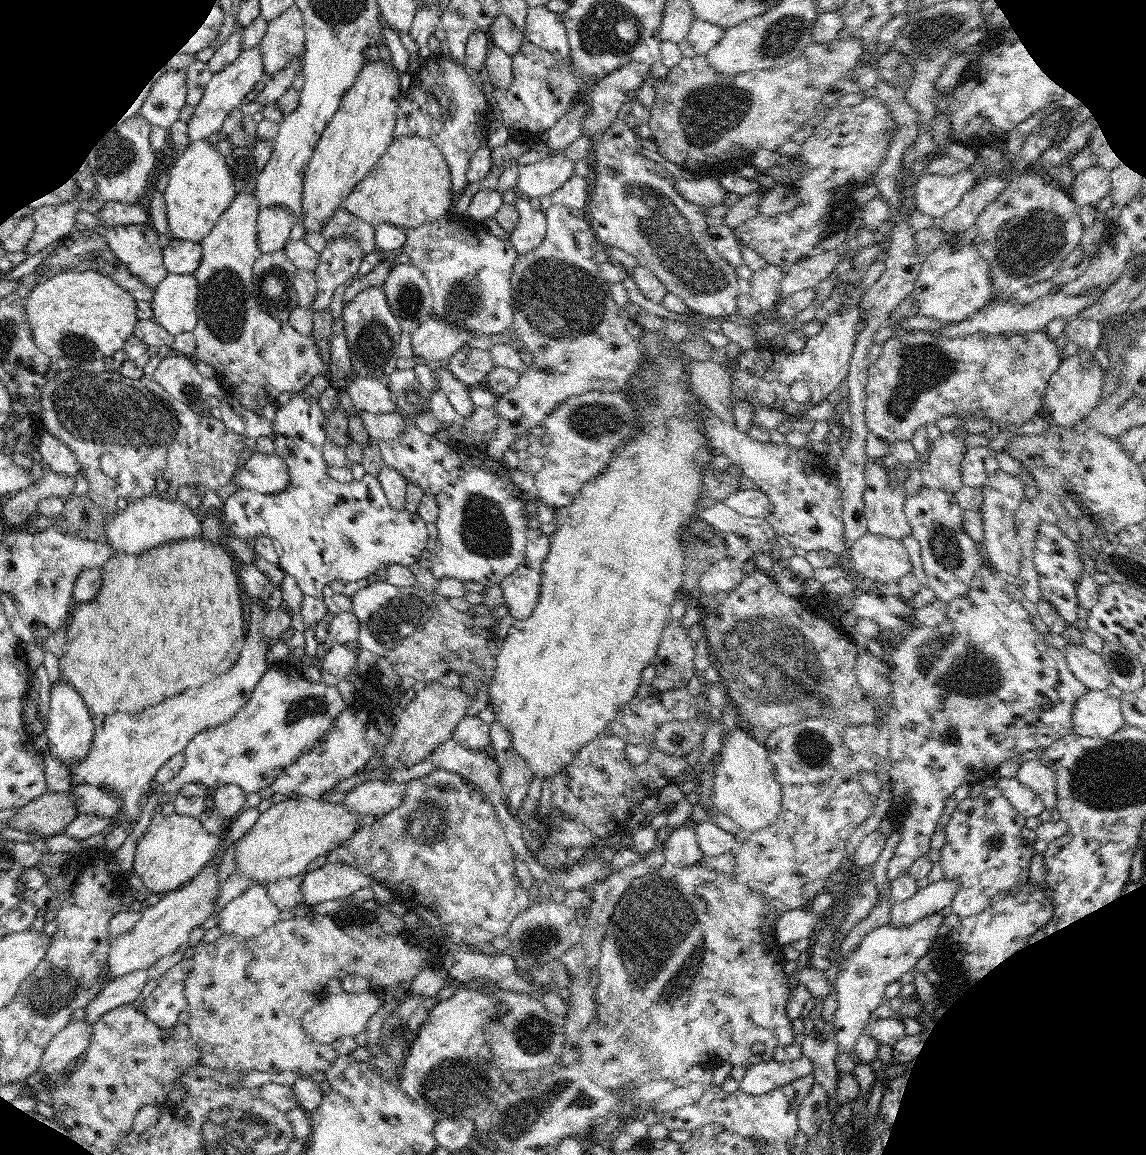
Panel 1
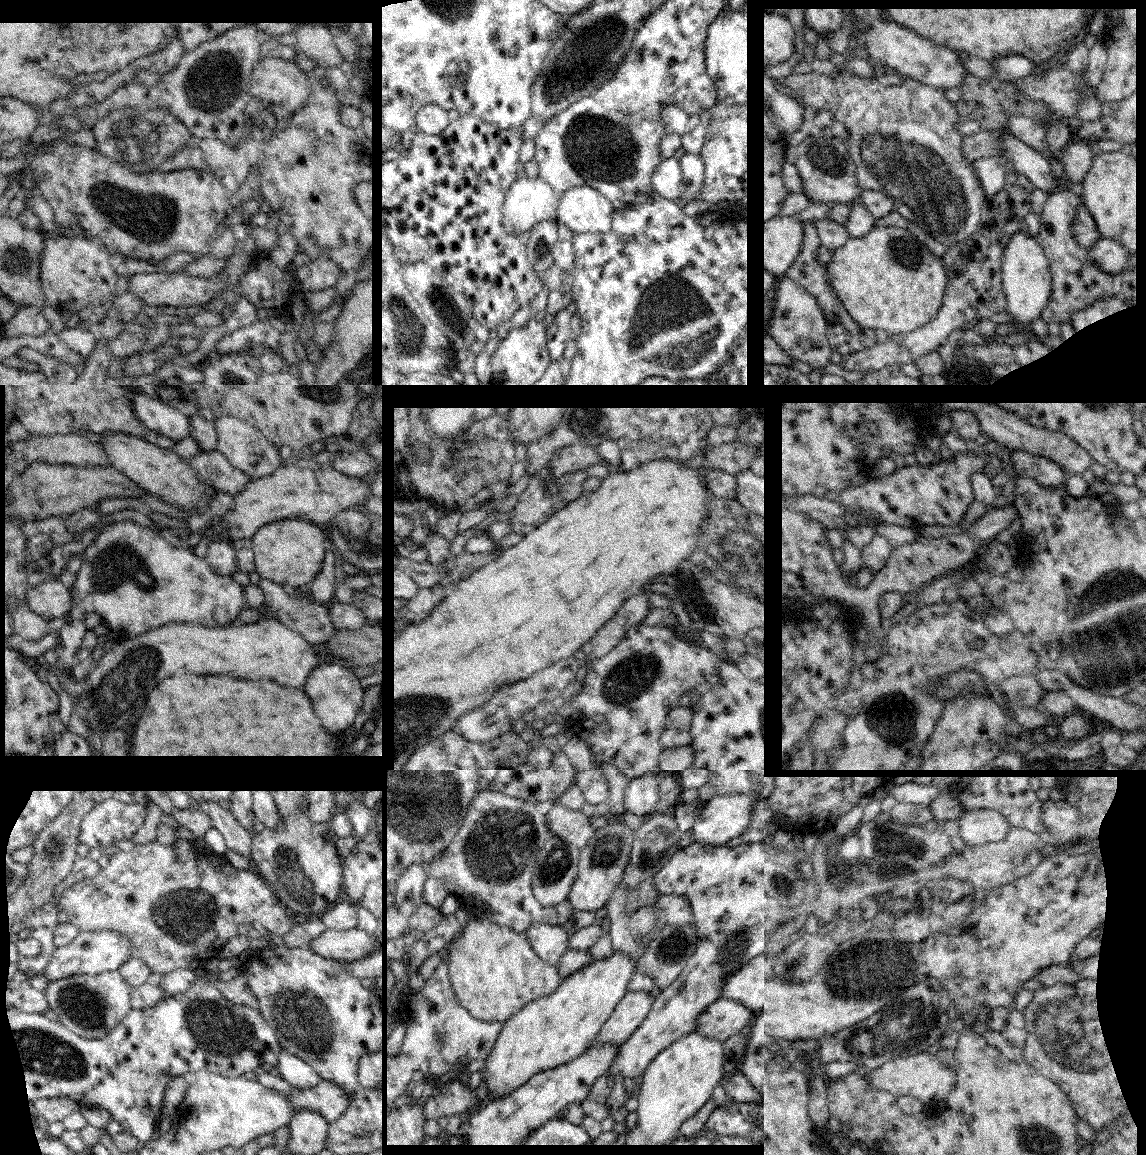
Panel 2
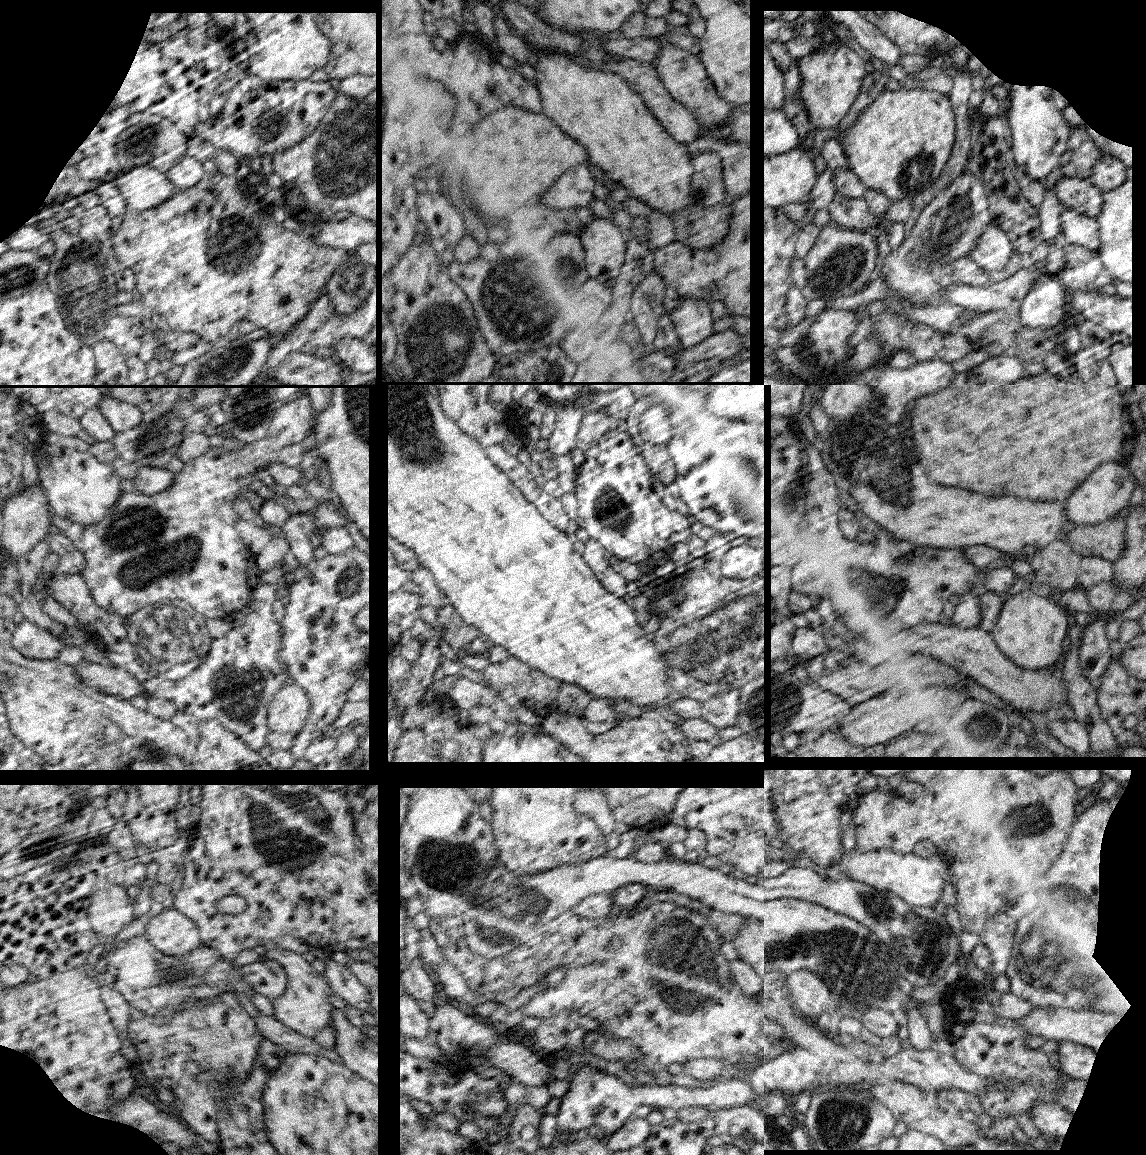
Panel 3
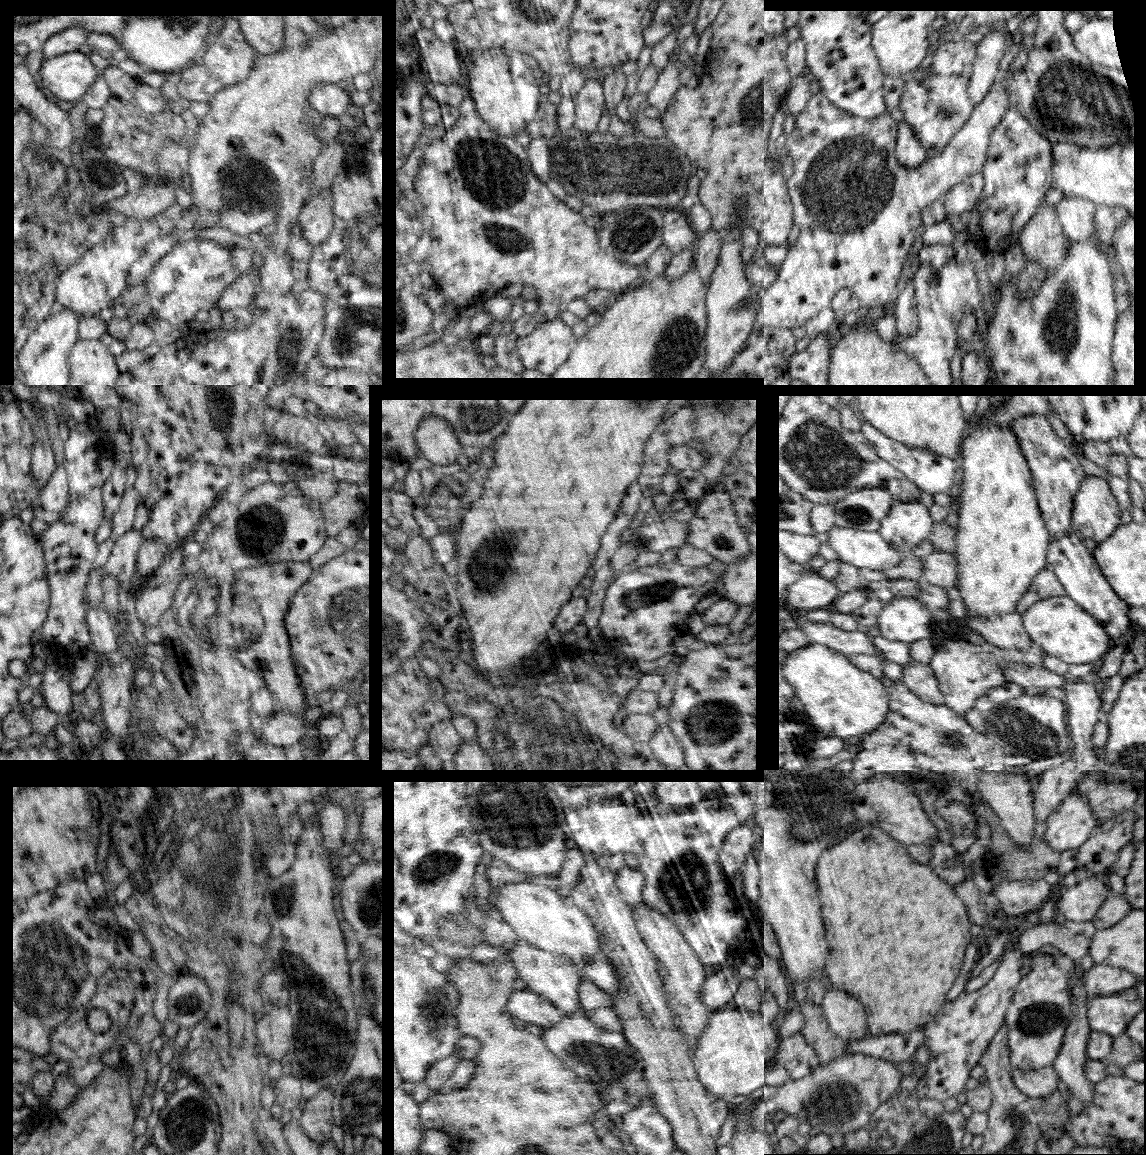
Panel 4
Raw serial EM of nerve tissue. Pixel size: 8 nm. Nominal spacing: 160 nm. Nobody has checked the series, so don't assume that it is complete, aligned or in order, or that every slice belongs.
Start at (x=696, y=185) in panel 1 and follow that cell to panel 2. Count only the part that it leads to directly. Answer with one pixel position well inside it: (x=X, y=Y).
(x=238, y=840)

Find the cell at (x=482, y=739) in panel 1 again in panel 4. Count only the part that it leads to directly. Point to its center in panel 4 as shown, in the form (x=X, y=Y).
(x=472, y=762)

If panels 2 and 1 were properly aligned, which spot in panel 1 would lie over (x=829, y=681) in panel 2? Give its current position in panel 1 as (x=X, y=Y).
(x=904, y=745)

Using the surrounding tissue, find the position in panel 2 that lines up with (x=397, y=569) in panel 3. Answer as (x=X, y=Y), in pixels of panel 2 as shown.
(x=364, y=236)

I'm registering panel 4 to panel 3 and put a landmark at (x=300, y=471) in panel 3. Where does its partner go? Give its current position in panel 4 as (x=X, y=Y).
(x=590, y=308)

